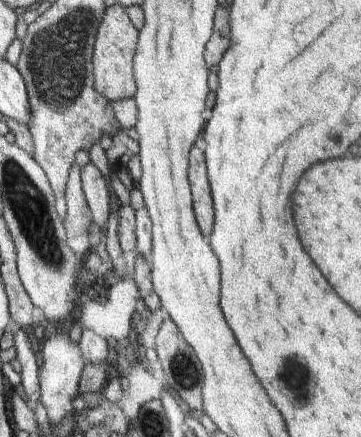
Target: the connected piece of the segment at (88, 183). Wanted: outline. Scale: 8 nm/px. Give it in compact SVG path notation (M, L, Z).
M92 161L81 168L82 194L88 209L91 222L100 228L107 226L110 208L110 192L106 186L106 180Z

